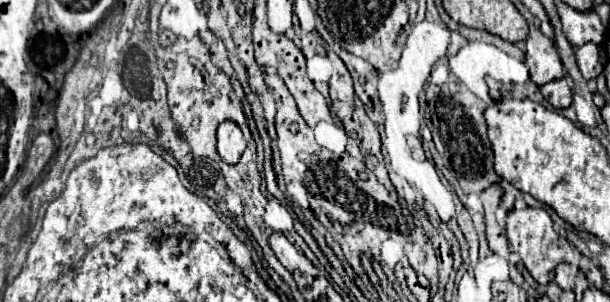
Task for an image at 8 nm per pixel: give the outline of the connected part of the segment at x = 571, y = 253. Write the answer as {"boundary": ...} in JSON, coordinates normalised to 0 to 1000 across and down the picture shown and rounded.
{"boundary":[[[862,682],[856,695],[833,702],[833,715],[830,715],[830,788],[833,788],[833,808],[836,808],[839,834],[846,834],[856,854],[862,894],[872,907],[872,921],[882,940],[905,934],[908,927],[908,887],[918,868],[948,874],[951,854],[954,854],[944,821],[938,821],[925,788],[918,788],[911,775],[902,709],[895,695],[889,695],[889,689]]]}

